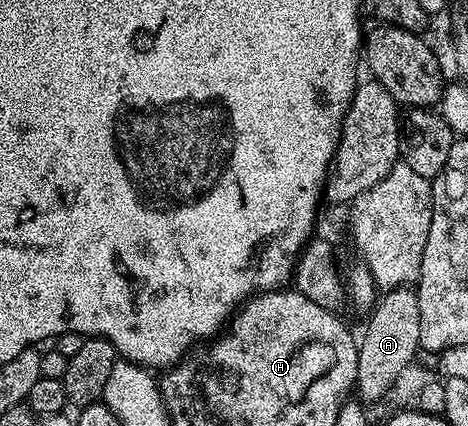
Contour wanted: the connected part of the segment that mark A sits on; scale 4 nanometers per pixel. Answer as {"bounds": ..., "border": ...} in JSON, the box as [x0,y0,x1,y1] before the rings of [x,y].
{"bounds":[354,286,421,404],"border":[[[411,286],[388,290],[376,301],[370,314],[371,319],[363,330],[363,338],[361,334],[357,342],[359,351],[354,388],[354,393],[367,404],[381,401],[394,388],[395,381],[406,372],[415,353],[420,353],[421,308],[418,293]]]}

